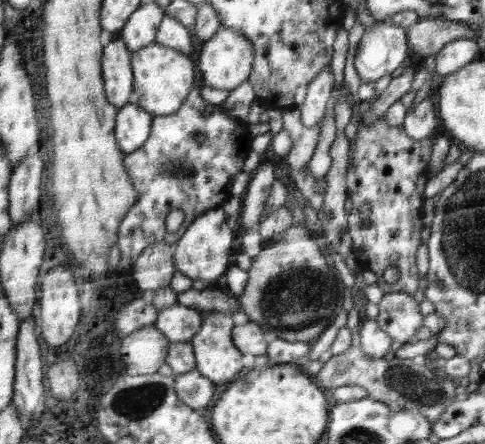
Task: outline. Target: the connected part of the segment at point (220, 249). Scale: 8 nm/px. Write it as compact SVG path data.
M221 208L211 210L201 215L192 223L186 233L176 243L175 263L176 272L191 280L213 281L221 277L231 261L233 247L233 231L227 227L228 217Z

